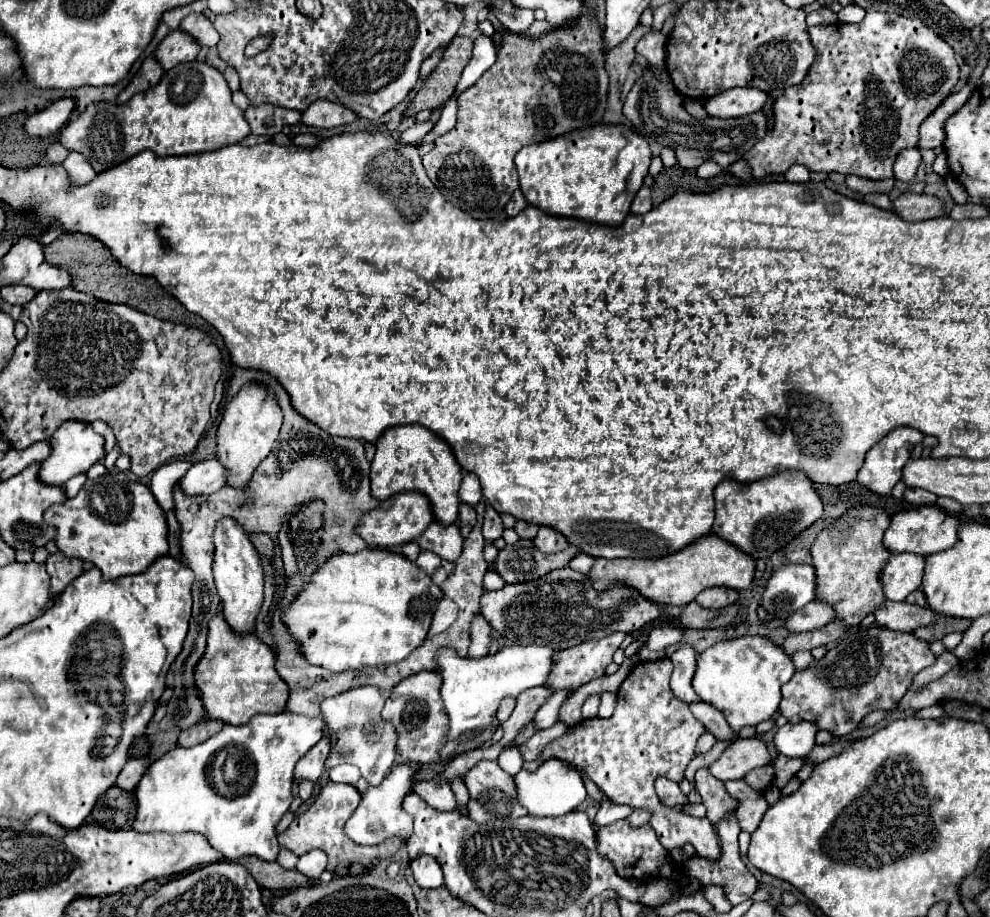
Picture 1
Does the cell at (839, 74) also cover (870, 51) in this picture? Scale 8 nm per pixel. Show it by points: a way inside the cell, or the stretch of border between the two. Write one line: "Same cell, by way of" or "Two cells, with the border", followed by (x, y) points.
Same cell, by way of (853, 59)

